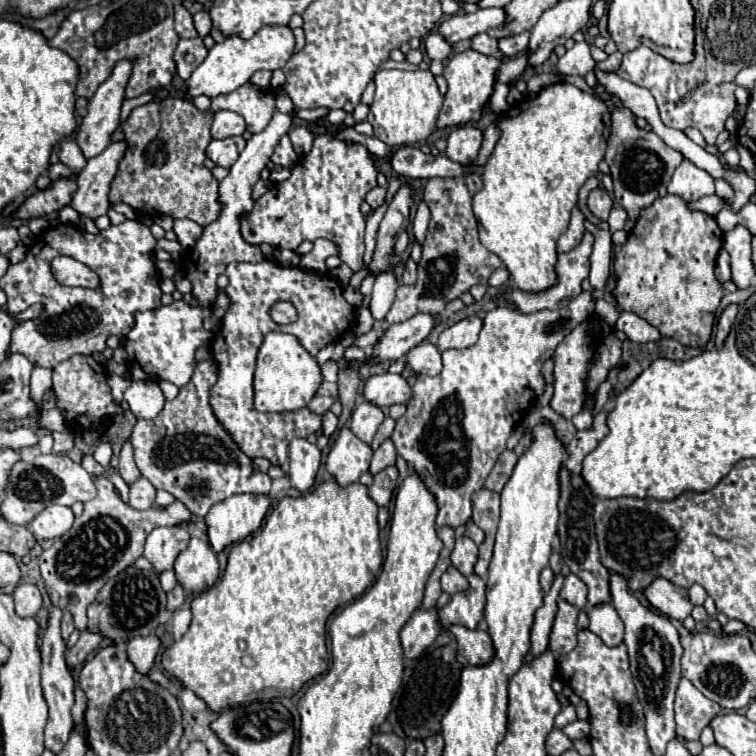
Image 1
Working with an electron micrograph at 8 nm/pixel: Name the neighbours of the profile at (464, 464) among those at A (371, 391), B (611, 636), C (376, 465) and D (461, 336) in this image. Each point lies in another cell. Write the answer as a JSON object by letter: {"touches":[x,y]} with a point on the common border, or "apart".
{"A":{"touches":[411,396]},"B":"apart","C":{"touches":[394,445]},"D":{"touches":[470,345]}}

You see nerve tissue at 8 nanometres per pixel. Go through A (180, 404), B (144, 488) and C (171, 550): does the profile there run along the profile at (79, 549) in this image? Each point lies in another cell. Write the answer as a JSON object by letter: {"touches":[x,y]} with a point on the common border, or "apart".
{"A":{"touches":[184,506]},"B":{"touches":[140,509]},"C":{"touches":[153,530]}}

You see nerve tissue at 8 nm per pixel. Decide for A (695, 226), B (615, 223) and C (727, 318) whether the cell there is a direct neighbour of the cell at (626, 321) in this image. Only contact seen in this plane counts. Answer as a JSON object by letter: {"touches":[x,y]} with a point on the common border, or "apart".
{"A":{"touches":[645,319]},"B":"apart","C":"apart"}

